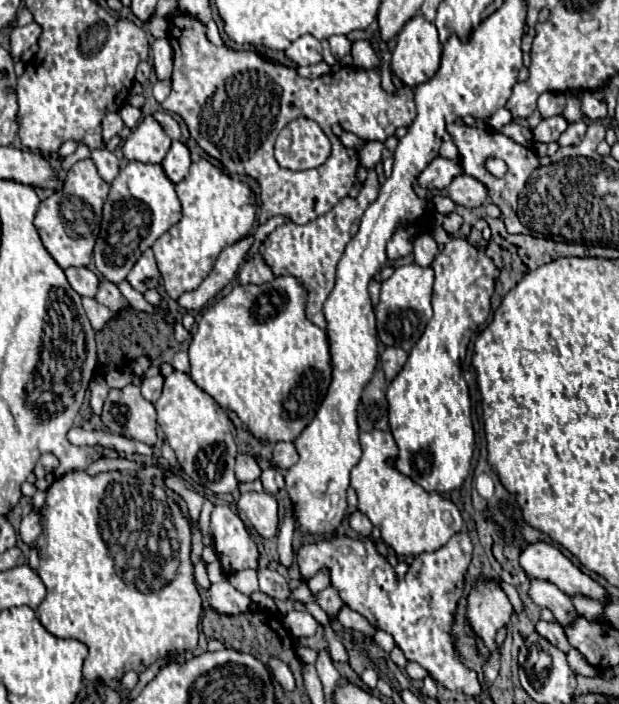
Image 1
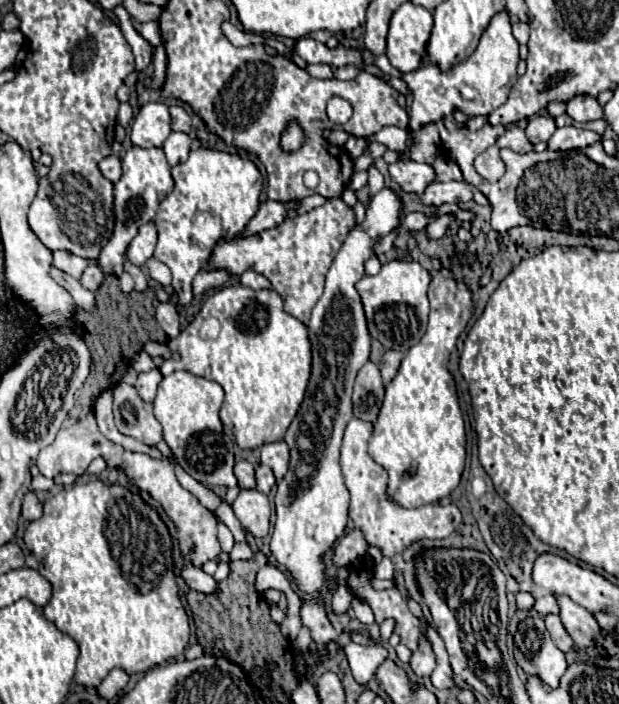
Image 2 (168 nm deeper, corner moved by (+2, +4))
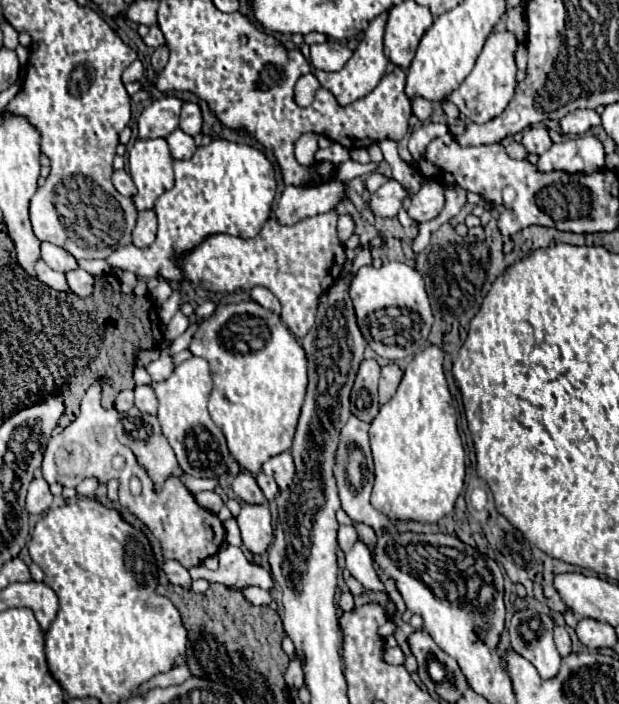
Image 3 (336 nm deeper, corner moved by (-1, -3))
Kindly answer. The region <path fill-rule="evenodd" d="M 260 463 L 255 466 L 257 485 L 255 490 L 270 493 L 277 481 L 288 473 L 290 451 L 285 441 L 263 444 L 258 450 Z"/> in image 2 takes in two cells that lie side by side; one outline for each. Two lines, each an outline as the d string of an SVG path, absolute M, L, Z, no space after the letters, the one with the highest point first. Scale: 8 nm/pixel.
M285 441L263 444L258 450L260 463L272 470L274 477L280 481L288 473L290 451Z
M258 463L255 466L255 477L257 480L257 485L255 490L260 491L260 493L267 494L270 493L271 489L277 483L277 480L272 473L272 470L264 464Z

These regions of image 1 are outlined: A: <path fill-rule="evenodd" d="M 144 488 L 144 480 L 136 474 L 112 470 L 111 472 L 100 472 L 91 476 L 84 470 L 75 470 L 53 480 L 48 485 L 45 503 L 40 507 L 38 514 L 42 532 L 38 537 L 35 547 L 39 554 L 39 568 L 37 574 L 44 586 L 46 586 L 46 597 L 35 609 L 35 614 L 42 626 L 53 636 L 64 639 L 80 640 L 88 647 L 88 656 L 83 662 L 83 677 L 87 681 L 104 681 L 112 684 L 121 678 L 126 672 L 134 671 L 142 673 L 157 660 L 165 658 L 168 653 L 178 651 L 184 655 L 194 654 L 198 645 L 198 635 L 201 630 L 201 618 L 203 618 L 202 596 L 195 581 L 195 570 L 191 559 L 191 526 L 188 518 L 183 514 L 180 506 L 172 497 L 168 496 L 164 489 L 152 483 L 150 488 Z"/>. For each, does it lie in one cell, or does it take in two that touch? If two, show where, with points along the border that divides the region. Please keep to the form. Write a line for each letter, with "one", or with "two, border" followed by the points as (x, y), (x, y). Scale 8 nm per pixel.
A: one

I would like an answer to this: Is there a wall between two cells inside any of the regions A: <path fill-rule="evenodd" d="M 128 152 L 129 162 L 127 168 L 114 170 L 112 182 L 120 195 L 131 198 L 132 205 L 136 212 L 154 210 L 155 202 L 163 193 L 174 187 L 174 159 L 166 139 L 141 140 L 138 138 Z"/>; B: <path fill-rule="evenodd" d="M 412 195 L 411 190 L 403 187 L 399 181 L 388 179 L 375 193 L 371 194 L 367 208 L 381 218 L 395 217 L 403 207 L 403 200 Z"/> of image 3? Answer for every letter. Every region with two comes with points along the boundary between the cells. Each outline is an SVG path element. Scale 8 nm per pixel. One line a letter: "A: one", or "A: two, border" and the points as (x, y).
A: two, border (127, 168), (135, 188), (131, 197)
B: one

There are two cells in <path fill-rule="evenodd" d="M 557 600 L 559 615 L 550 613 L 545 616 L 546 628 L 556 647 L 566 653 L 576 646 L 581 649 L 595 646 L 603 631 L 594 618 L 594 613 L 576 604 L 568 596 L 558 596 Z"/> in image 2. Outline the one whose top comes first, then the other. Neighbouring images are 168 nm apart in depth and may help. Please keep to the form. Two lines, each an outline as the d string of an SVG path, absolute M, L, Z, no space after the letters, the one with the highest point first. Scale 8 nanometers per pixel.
M558 596L557 600L560 607L559 617L575 645L581 649L595 646L603 631L594 618L594 613L576 604L568 596Z
M547 614L545 616L545 625L552 637L552 641L562 652L569 652L569 650L576 647L570 634L564 628L559 615Z

